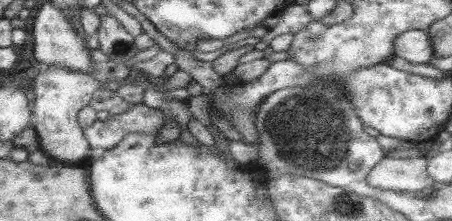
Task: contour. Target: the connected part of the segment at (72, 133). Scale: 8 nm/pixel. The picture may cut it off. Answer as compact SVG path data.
M64 66L41 67L39 73L32 79L32 118L34 124L31 125L34 130L35 138L38 143L38 149L50 159L50 163L57 165L72 164L86 157L89 144L82 134L82 128L77 123L77 112L83 106L88 105L90 96L96 88L100 88L102 83L88 74L78 74L74 70L68 70Z

